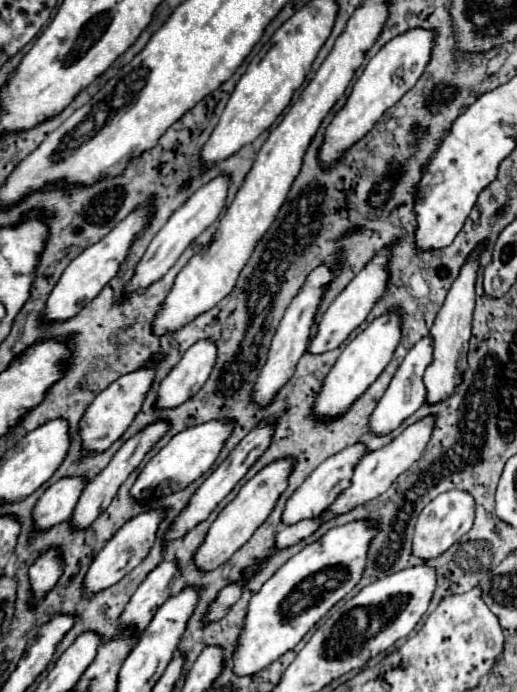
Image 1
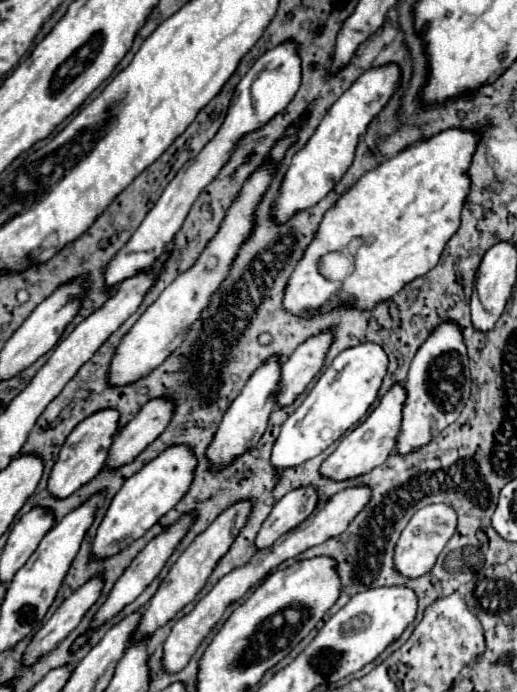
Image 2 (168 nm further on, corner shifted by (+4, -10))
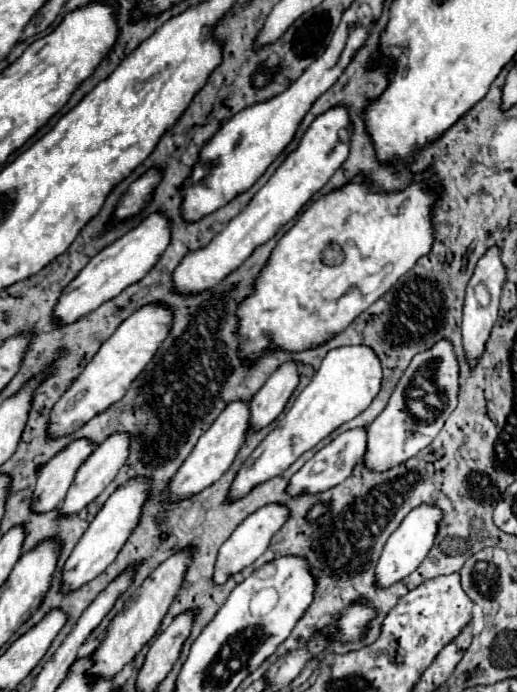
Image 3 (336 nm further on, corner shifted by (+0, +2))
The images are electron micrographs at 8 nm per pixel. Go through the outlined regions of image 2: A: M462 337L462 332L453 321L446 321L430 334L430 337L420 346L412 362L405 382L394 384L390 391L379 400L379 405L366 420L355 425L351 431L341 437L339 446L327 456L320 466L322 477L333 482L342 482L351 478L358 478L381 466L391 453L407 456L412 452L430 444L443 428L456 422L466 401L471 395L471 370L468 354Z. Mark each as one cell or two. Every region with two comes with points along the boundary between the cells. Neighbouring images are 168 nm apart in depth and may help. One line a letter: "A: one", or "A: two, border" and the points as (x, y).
A: two, border (403, 383), (404, 402), (401, 405), (401, 420), (399, 429), (393, 439), (392, 452)

